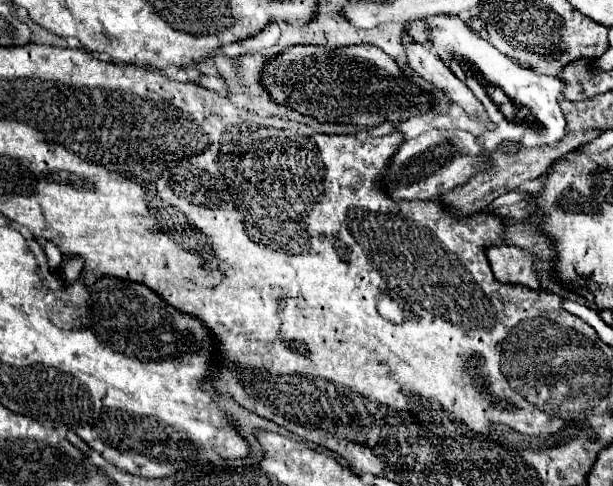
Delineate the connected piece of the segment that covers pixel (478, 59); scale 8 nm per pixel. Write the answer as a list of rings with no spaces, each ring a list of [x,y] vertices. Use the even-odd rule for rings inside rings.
[[[428,16],[426,20],[432,26],[432,50],[468,88],[472,88],[474,96],[486,106],[488,114],[492,116],[492,122],[496,122],[496,126],[500,126],[502,130],[510,128],[508,140],[516,140],[526,148],[538,148],[556,146],[566,136],[566,120],[556,100],[562,92],[558,78],[538,76],[536,72],[518,66],[484,38],[476,36],[460,16]],[[486,84],[502,88],[502,92],[512,102],[512,110],[502,110],[502,106],[490,98]]]

